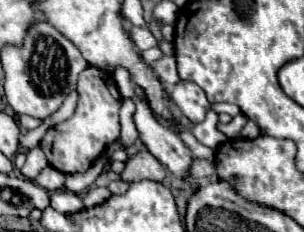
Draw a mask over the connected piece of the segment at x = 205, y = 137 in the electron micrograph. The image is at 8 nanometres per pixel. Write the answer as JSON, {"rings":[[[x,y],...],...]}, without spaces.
{"rings":[[[209,109],[204,121],[193,125],[192,133],[201,144],[207,144],[210,148],[218,148],[226,140],[226,136],[218,130],[216,124],[218,124],[218,114]]]}

